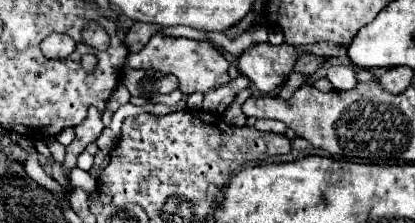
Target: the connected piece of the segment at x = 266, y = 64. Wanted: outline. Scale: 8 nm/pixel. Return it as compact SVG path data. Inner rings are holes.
M256 43L238 57L238 69L262 93L270 93L278 89L280 83L290 75L296 61L298 51L288 43L282 45Z

